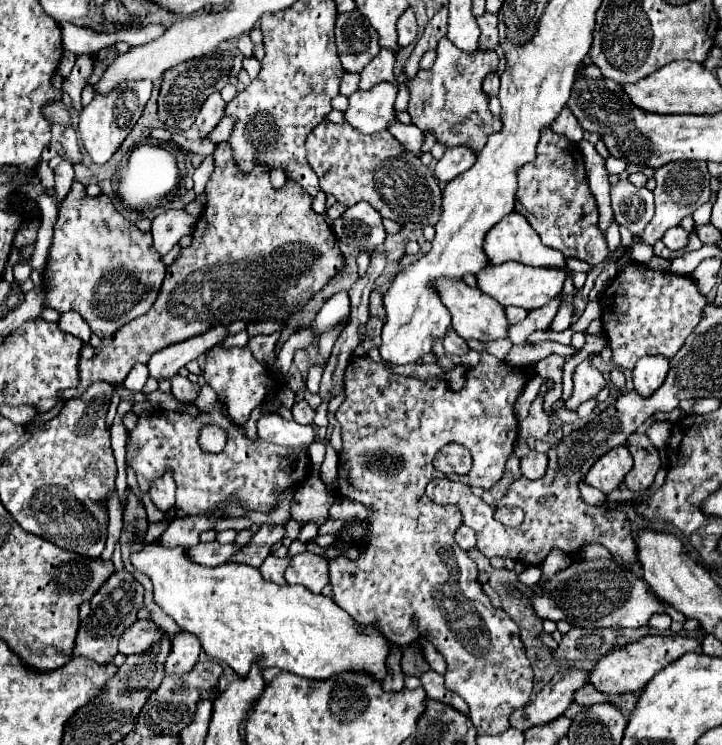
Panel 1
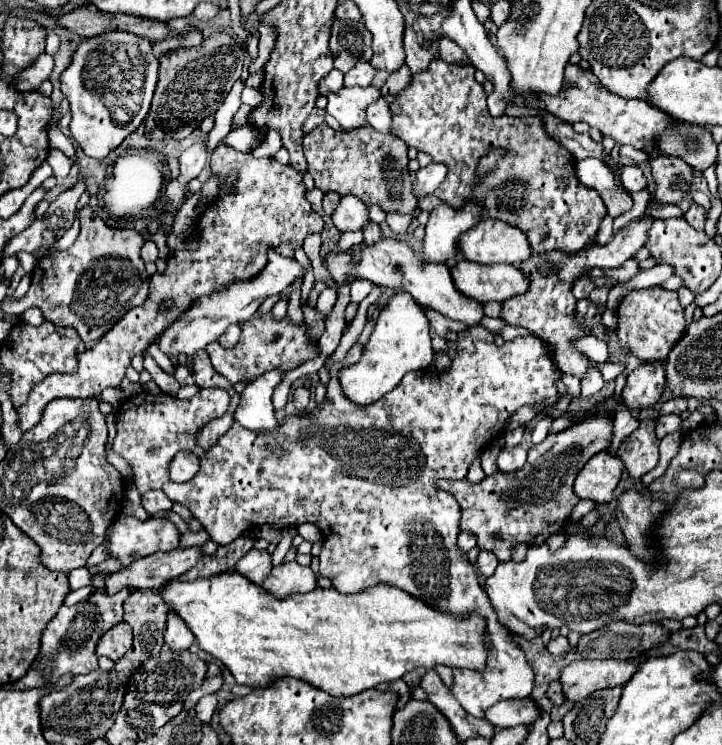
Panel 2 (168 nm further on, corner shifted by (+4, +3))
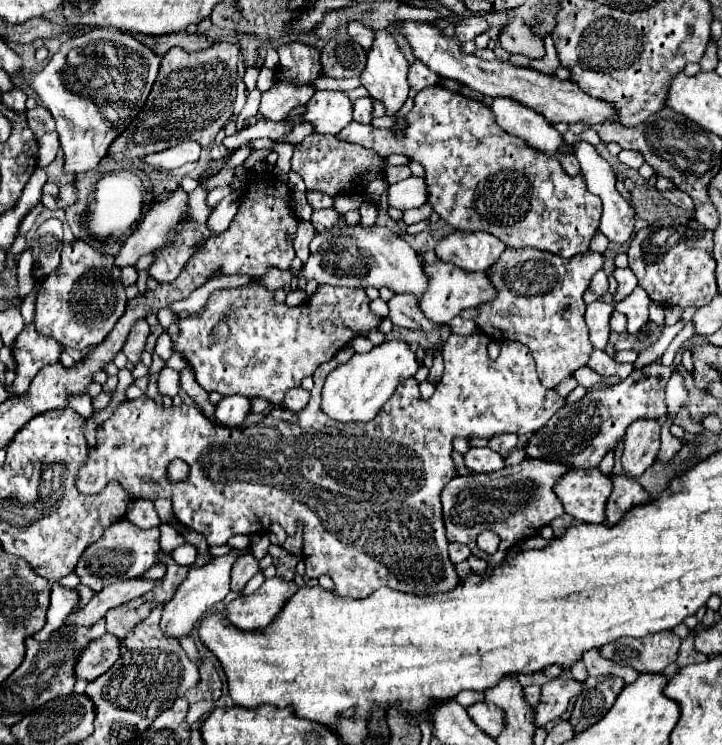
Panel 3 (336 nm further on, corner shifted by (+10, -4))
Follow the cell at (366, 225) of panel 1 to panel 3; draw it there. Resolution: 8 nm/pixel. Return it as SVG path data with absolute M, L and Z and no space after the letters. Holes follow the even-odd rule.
M335 207L329 209L321 209L321 211L313 211L311 215L311 223L317 231L327 231L329 227L337 227L339 223L339 213Z

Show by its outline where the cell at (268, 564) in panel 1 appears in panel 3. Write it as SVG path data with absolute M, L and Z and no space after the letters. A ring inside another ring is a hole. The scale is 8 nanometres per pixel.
M249 551L245 555L239 555L237 561L233 563L231 569L231 591L241 593L243 587L247 585L247 581L259 571L259 561L255 559L255 555Z

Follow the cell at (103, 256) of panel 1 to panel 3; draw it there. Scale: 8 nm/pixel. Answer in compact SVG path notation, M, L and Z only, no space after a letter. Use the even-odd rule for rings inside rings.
M81 239L63 245L61 265L39 281L35 301L35 327L43 335L53 337L61 347L75 351L91 351L115 327L127 305L121 269L113 263L113 255L105 255Z

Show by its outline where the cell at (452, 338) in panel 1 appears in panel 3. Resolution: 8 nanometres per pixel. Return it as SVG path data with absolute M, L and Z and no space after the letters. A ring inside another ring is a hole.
M409 293L393 295L393 299L389 301L389 319L393 321L393 325L399 325L399 327L407 327L407 329L423 331L423 333L433 333L439 329L439 333L443 335L441 331L443 327L433 325L429 319L425 319L415 297Z

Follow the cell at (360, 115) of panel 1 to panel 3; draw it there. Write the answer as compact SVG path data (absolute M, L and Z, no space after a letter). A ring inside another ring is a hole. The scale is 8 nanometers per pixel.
M317 91L305 105L305 121L313 123L315 131L321 135L337 135L343 127L353 121L353 103L343 91Z

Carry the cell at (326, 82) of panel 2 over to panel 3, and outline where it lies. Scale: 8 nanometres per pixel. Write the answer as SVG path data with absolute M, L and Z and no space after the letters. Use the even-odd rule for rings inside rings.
M275 83L269 91L263 93L259 113L267 119L281 121L295 107L305 107L305 103L313 97L313 93L315 93L315 87L311 87L311 85Z

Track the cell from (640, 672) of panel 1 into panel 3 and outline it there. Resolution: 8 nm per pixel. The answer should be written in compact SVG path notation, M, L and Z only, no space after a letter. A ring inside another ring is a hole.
M555 677L541 689L541 703L535 707L535 725L545 727L549 721L559 719L573 697L581 695L585 683L567 677Z

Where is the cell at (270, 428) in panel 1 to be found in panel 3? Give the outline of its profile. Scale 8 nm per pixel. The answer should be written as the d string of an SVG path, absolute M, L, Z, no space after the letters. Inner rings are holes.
M231 395L231 397L221 399L215 411L215 417L221 425L241 427L249 413L251 413L251 399L241 397L241 395Z

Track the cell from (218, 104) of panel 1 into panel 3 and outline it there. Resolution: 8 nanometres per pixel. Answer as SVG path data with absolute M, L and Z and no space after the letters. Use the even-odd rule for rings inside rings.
M177 187L171 191L167 201L157 201L149 207L143 221L137 225L137 231L123 241L121 251L115 255L115 265L135 265L135 261L147 253L157 251L165 245L165 235L181 221L181 211L185 211L185 191Z

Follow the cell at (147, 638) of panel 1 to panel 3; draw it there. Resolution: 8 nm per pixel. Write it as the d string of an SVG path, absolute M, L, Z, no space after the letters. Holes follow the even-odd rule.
M111 633L89 643L87 649L81 653L77 667L75 667L77 679L93 681L99 675L103 675L119 659L119 655L121 655L119 647L121 647L121 639L117 639Z

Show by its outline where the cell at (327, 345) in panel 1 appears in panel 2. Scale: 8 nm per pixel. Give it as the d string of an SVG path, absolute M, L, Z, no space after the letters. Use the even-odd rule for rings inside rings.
M356 279L350 288L350 299L355 303L360 303L368 296L373 288L373 283L365 279Z

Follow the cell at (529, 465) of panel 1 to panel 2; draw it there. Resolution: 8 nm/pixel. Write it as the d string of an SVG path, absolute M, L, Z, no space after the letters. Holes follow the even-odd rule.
M505 446L497 456L497 468L501 472L513 472L515 468L523 468L527 460L527 450L523 446Z

